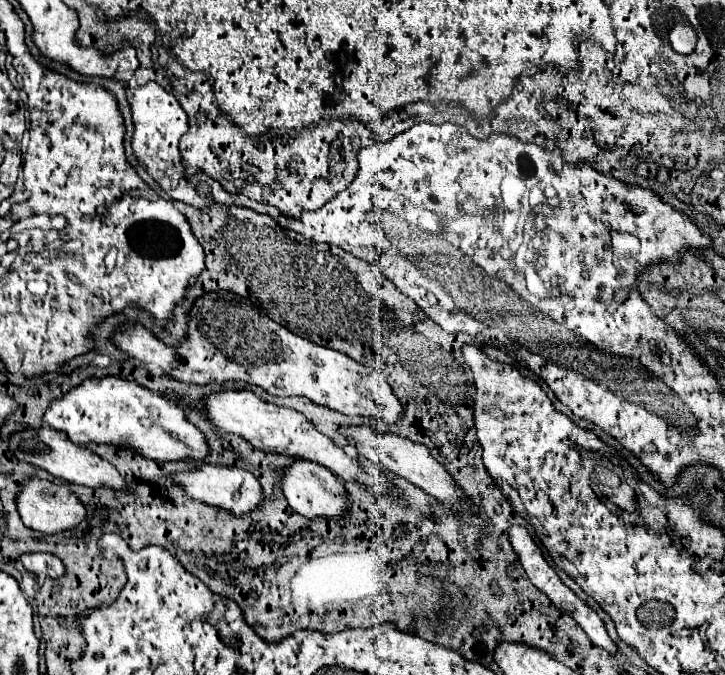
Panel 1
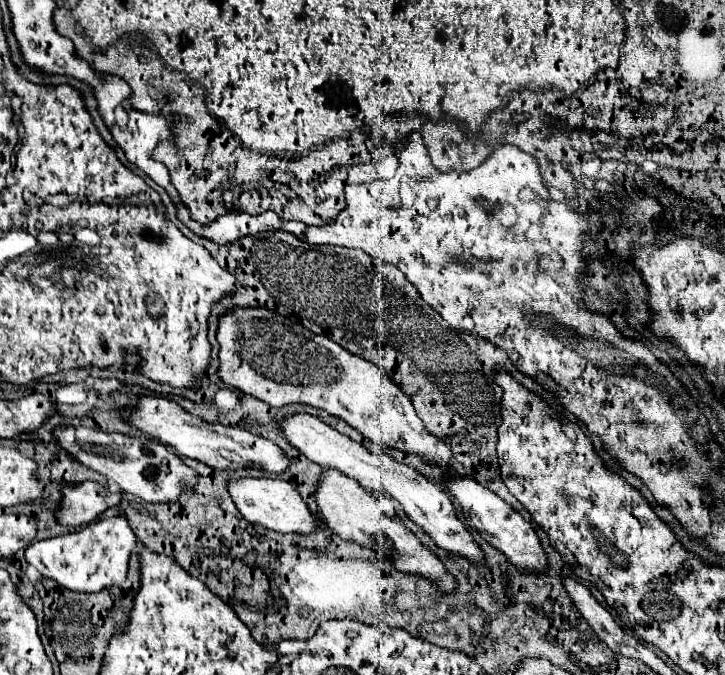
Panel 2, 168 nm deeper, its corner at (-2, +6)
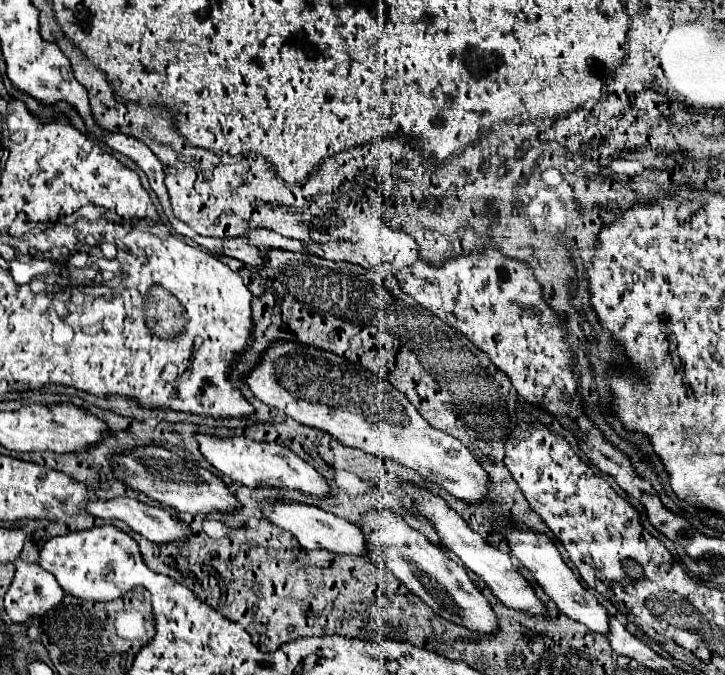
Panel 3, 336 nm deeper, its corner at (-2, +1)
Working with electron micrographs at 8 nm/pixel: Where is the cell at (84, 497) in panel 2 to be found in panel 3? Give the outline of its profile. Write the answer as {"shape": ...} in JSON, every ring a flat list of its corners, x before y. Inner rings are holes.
{"shape":[[112,498,112,500,96,500,88,502,86,510,94,518,118,518,124,520,134,532,144,538,164,544,172,540,182,540,190,536,190,528,170,516,166,508,144,504,136,498]]}

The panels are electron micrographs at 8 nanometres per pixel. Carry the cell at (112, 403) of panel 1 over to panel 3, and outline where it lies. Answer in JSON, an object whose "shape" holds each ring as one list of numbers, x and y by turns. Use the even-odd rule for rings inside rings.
{"shape":[[194,434,194,440,198,442,198,448,204,456,204,460,218,470,222,476,256,488,256,486,276,486,276,488,298,488,306,494,312,496,328,496,328,484,326,480,302,458,298,458,290,448,282,448,278,444,270,442,256,442,246,436,230,436,230,438,220,438,220,436,208,436,208,434]]}

